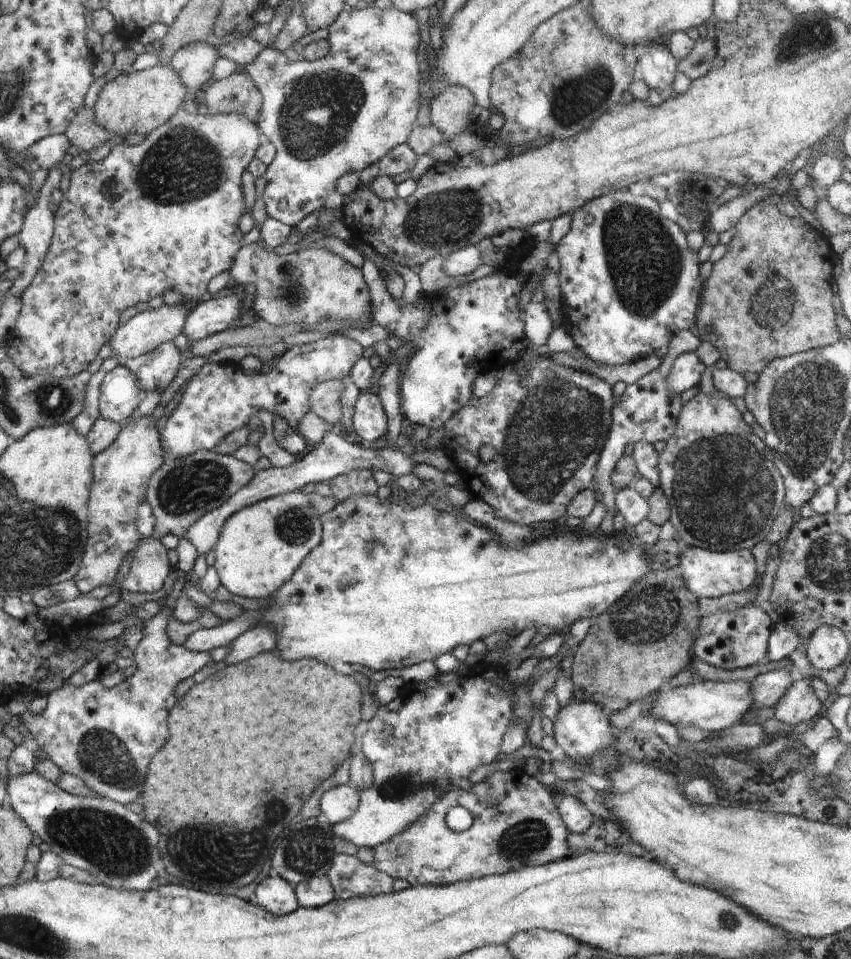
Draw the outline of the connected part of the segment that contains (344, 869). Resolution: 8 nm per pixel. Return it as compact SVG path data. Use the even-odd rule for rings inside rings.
M336 853L327 876L338 899L395 892L395 879L378 870L373 864L364 864L356 855Z

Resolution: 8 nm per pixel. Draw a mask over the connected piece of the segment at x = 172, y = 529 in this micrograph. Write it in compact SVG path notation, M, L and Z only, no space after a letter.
M202 450L194 455L167 461L150 480L149 495L146 496L156 520L154 532L160 532L162 536L172 534L182 539L186 530L193 527L202 516L228 502L254 478L256 473L253 466L238 460L234 455Z

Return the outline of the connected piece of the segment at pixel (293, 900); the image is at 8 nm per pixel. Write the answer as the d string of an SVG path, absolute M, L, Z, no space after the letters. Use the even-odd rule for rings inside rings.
M281 876L266 877L256 890L256 904L277 917L289 915L299 907L296 888Z

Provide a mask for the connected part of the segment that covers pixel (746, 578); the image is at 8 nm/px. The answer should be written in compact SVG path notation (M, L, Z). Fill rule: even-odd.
M689 547L682 552L678 563L681 577L686 587L696 597L718 598L731 593L743 592L750 589L756 580L756 562L751 550L710 551L699 547Z

